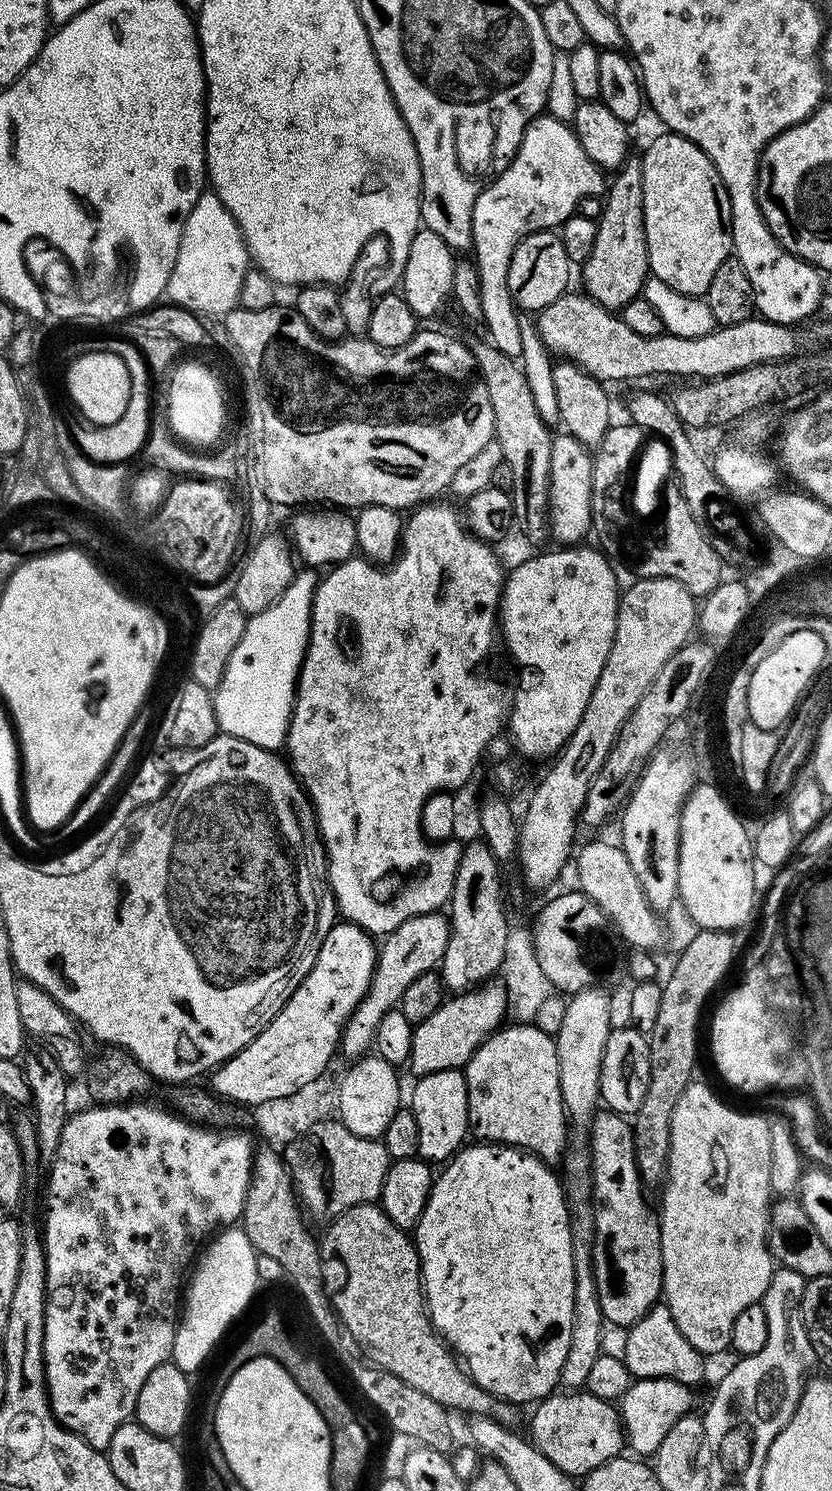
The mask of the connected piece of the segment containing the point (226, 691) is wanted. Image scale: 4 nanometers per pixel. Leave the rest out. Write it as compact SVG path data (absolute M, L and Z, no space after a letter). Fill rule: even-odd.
M297 571L284 593L269 608L248 616L242 642L234 646L226 674L214 689L216 717L223 735L242 738L269 750L285 747L292 703L296 701L296 679L300 677L300 664L308 649L308 631L312 625L314 576L312 580L310 573Z

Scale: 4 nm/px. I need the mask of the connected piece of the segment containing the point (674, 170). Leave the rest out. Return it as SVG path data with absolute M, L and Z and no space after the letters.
M667 130L661 131L661 136L656 136L648 144L648 149L642 152L640 165L642 166L642 194L644 195L644 229L646 230L646 250L648 251L648 271L653 277L666 286L678 290L687 296L707 297L710 290L710 282L714 278L714 273L718 271L718 266L726 262L728 256L733 255L732 250L732 211L730 210L730 198L726 194L726 186L710 158L702 151L697 144L690 142L685 136L680 136L677 132Z

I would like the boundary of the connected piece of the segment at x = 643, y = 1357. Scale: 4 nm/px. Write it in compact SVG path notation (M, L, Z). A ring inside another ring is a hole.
M658 1302L643 1318L627 1329L624 1365L636 1380L677 1380L697 1386L704 1380L705 1357L686 1338L674 1322L667 1304Z

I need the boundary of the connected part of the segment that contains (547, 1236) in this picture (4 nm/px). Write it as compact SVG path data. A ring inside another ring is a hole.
M472 1142L443 1165L433 1179L430 1198L422 1218L414 1229L416 1253L420 1255L420 1283L424 1286L424 1302L432 1327L440 1333L445 1344L457 1357L466 1361L466 1371L482 1390L513 1405L527 1400L540 1402L553 1394L560 1384L562 1362L566 1362L566 1350L570 1350L570 1334L574 1318L574 1250L572 1249L572 1214L564 1186L559 1175L551 1172L549 1165L523 1148L491 1142Z

